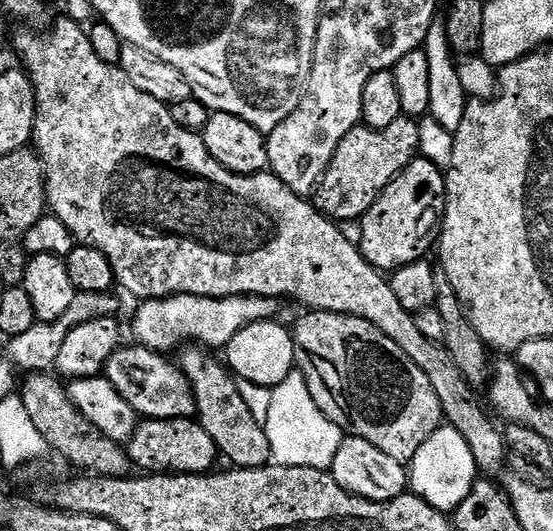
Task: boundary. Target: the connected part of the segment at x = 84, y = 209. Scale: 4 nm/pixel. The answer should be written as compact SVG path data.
M60 20L56 24L52 37L44 32L40 37L30 34L18 33L16 36L16 52L20 55L23 71L27 72L32 79L32 85L36 91L36 125L32 131L32 144L37 156L44 163L44 176L46 179L46 204L51 215L60 219L73 236L77 245L92 247L101 251L110 262L115 274L115 283L125 288L132 296L137 296L137 301L161 300L167 296L212 296L215 300L221 300L224 296L271 296L283 298L285 301L297 300L305 304L305 309L313 312L337 312L347 316L357 316L366 322L370 322L382 334L386 334L398 346L402 346L404 353L430 378L430 386L434 386L434 394L438 394L438 402L443 408L445 421L462 434L462 438L468 442L472 456L474 456L477 471L487 479L496 480L508 458L508 451L503 433L496 428L485 410L482 408L477 393L472 385L468 384L453 362L448 349L443 343L436 343L426 338L415 325L415 315L406 311L394 295L389 277L380 269L375 268L359 250L355 243L348 241L348 236L343 232L341 225L335 220L328 219L315 203L309 202L305 197L294 194L290 186L286 186L280 179L272 175L271 171L257 172L255 176L240 176L236 172L226 170L206 150L204 137L199 131L191 132L183 128L178 121L172 117L173 109L163 104L158 98L150 98L124 73L123 68L115 63L107 64L102 57L96 53L92 40L72 20Z

